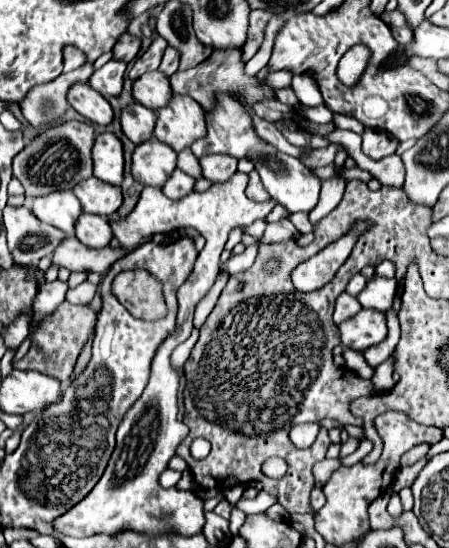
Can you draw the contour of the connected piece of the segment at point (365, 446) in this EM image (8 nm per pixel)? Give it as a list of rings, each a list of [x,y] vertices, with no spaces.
[[[364,439],[361,441],[357,450],[347,457],[341,458],[343,466],[352,466],[360,462],[373,449],[373,444],[370,440]]]

